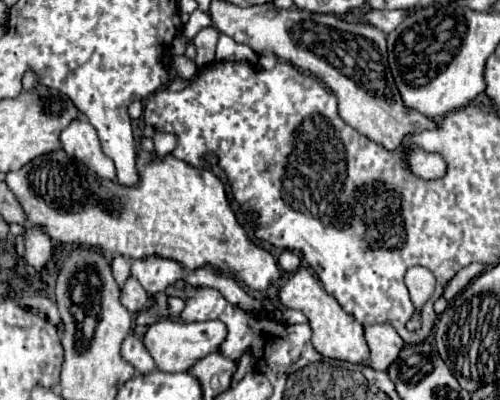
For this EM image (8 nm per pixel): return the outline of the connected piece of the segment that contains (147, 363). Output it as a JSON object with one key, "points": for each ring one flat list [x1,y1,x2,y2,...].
{"points":[[128,335,122,343,122,357,128,361,140,375,146,375,156,369,154,359,142,345,142,335]]}

